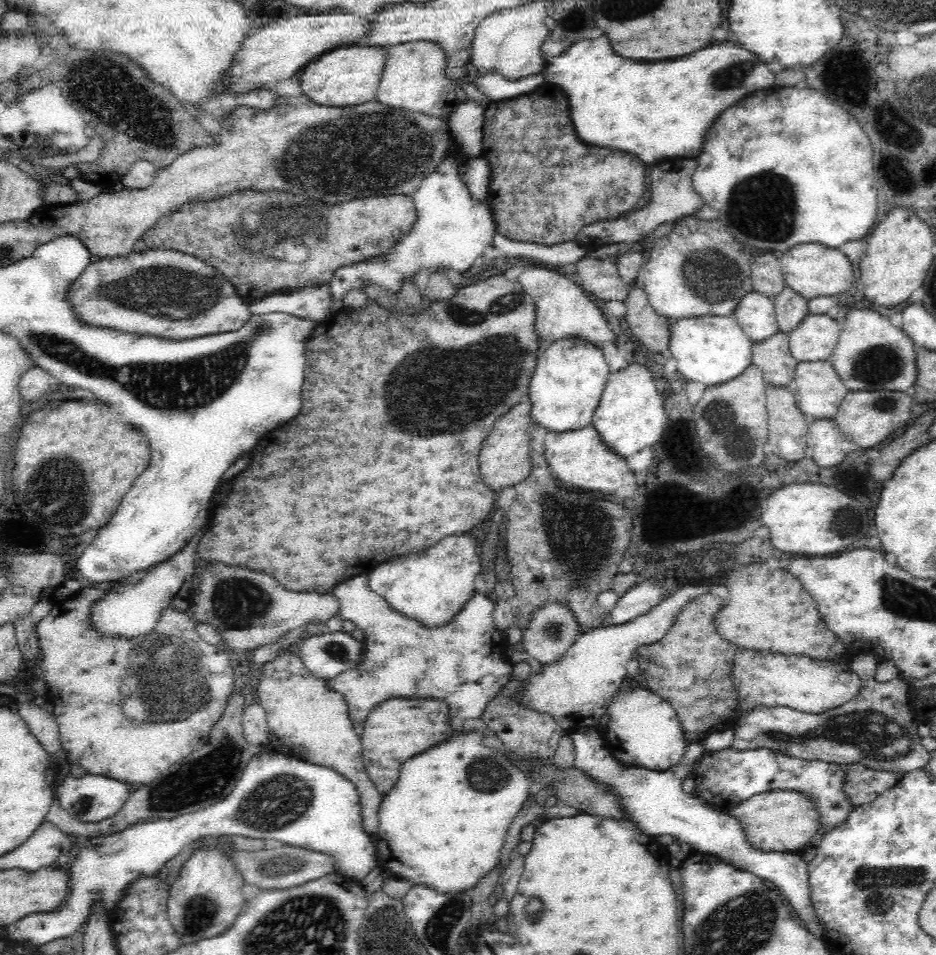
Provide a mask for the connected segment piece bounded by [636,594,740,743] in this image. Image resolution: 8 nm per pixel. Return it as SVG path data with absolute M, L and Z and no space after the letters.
M700 595L683 607L664 638L636 650L638 682L646 682L648 689L672 705L686 740L692 743L701 742L712 732L727 729L727 720L739 704L731 668L740 648L722 638L714 625L715 615L723 606L724 601L718 596Z

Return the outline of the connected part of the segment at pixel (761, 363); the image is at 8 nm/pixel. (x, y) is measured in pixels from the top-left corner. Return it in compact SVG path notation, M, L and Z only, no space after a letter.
M782 331L765 341L753 343L752 362L762 371L767 384L787 386L794 378L797 362L789 349L789 336Z

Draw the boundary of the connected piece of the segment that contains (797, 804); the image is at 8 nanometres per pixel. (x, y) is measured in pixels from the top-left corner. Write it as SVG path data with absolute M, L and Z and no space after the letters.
M772 790L755 794L738 805L730 805L729 814L737 818L746 840L764 852L796 853L814 844L819 829L819 812L810 796L795 790Z

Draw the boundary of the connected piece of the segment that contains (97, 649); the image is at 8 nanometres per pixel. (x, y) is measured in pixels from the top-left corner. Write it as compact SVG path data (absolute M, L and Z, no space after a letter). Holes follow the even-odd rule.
M92 585L90 588L84 586L82 590L72 599L64 603L55 603L50 614L46 616L37 625L37 634L39 638L39 648L41 651L38 661L39 675L43 680L50 684L50 690L46 698L54 704L56 723L58 724L58 739L60 739L61 748L67 752L67 761L80 764L86 772L92 774L118 779L125 782L131 788L152 782L164 774L175 762L186 758L194 751L200 750L209 741L209 733L216 721L226 710L227 702L230 700L231 692L234 691L234 668L231 664L231 658L224 650L224 646L212 646L204 642L196 632L195 622L188 618L177 608L167 608L160 615L158 626L150 631L150 634L141 634L136 638L124 639L118 636L99 635L93 630L92 626L92 608L94 604L105 594L100 585ZM144 700L158 700L158 708L142 708Z

